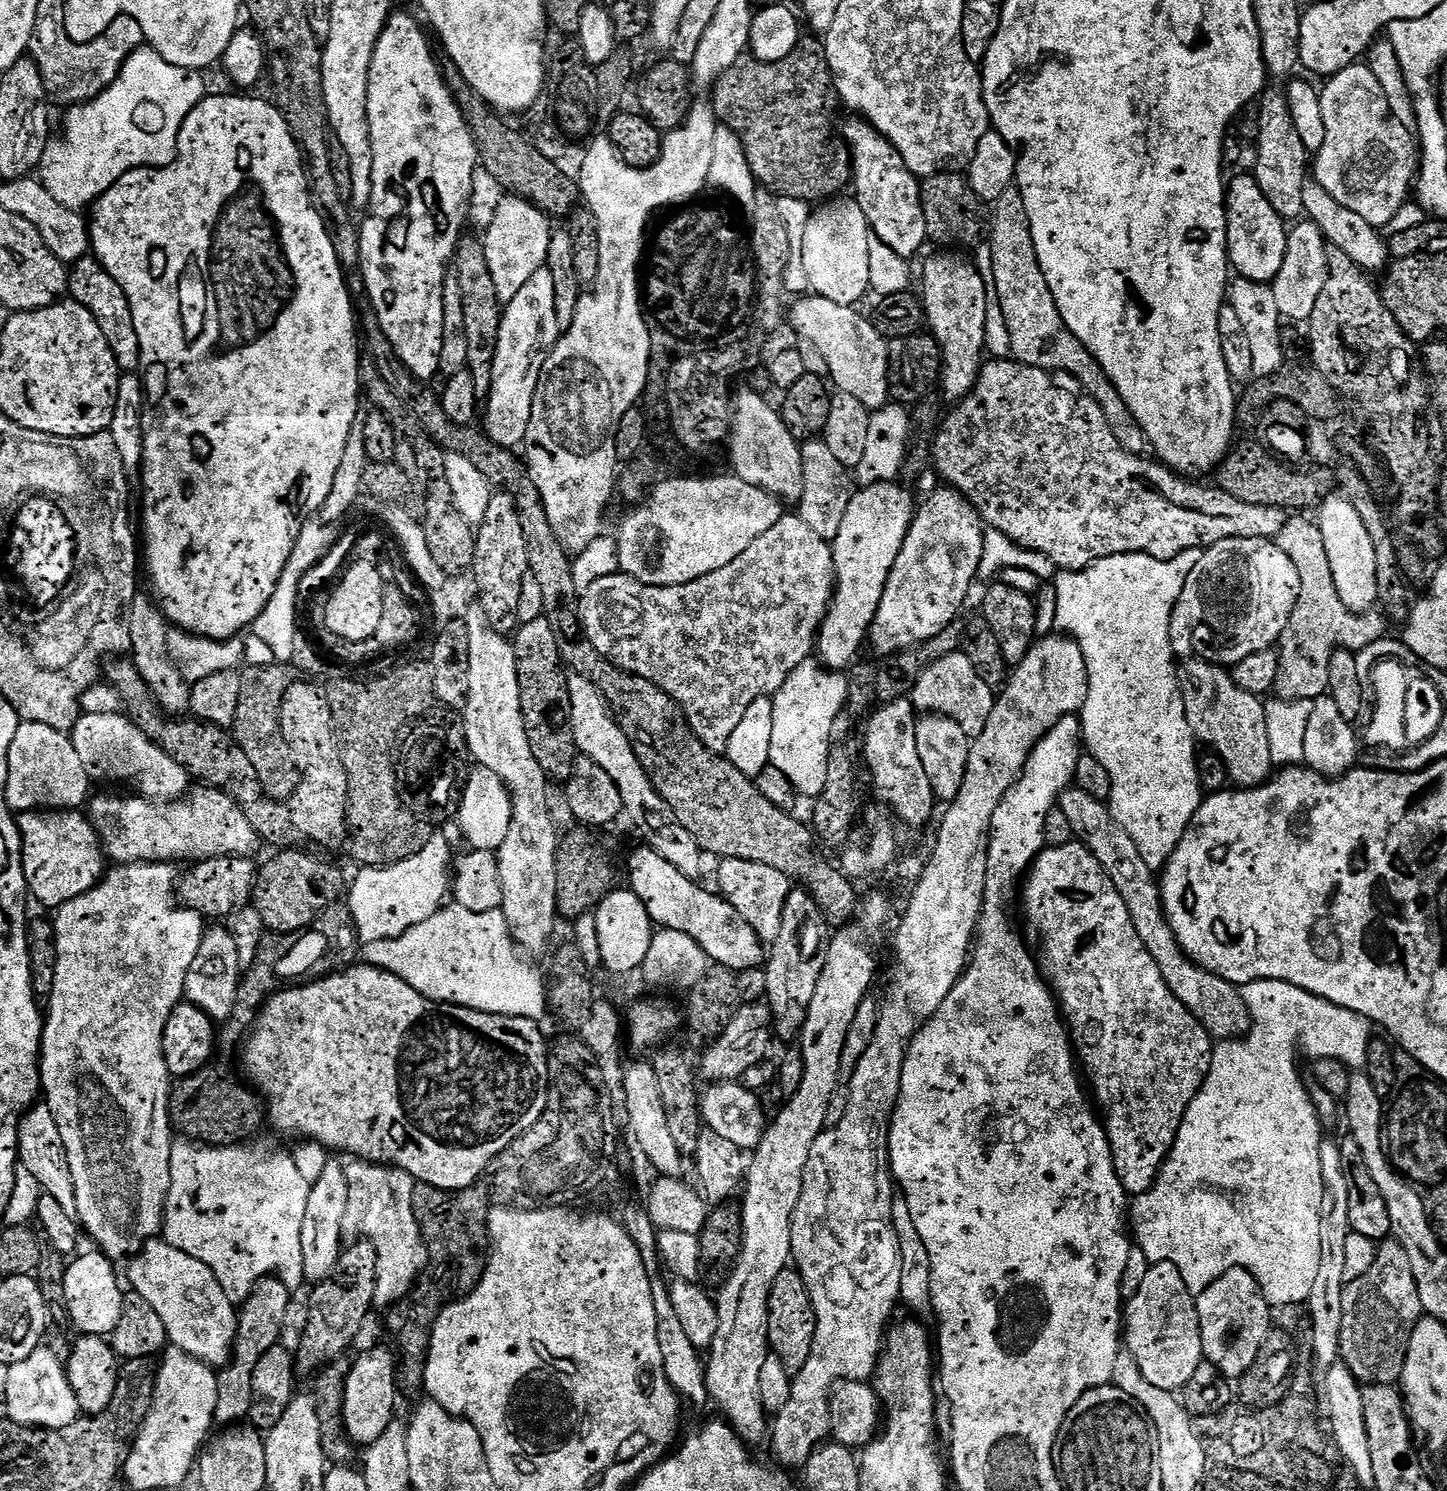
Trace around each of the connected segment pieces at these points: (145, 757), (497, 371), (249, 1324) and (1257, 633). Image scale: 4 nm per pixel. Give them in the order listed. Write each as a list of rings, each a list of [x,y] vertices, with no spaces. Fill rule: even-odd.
[[[120,712],[81,715],[70,737],[92,782],[129,780],[136,787],[135,791],[145,798],[176,798],[189,791],[188,771],[146,738],[146,734],[142,734],[140,727],[133,724],[127,715]]]
[[[545,266],[539,268],[530,277],[530,282],[518,290],[518,295],[502,308],[492,388],[486,397],[488,417],[484,424],[482,420],[483,431],[488,433],[491,440],[498,442],[498,446],[516,450],[523,445],[540,375],[561,335],[554,302],[554,274],[550,274]]]
[[[270,1275],[265,1280],[260,1280],[248,1299],[243,1301],[238,1312],[238,1330],[236,1343],[232,1346],[232,1359],[227,1366],[219,1369],[216,1378],[217,1425],[236,1426],[248,1420],[254,1386],[254,1369],[258,1367],[258,1362],[262,1359],[262,1354],[266,1354],[266,1350],[281,1343],[280,1331],[283,1330],[284,1319],[288,1316],[288,1296],[290,1296],[289,1288],[275,1275]]]
[[[1230,538],[1203,549],[1201,561],[1186,578],[1178,604],[1181,609],[1200,608],[1200,625],[1192,636],[1200,647],[1199,659],[1235,666],[1250,658],[1250,654],[1258,654],[1258,650],[1266,650],[1279,641],[1282,630],[1286,630],[1286,622],[1290,622],[1290,614],[1294,614],[1294,602],[1298,602],[1298,570],[1294,570],[1290,557],[1282,554],[1275,539]]]

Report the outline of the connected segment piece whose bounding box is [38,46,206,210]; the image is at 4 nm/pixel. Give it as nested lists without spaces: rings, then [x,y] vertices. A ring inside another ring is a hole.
[[[141,46],[133,52],[132,57],[122,66],[118,78],[94,99],[84,104],[73,104],[67,109],[68,117],[64,120],[64,137],[49,139],[46,150],[40,159],[38,179],[40,183],[62,202],[62,206],[77,210],[87,209],[95,205],[122,174],[135,168],[165,168],[176,158],[182,129],[188,115],[198,106],[206,95],[204,80],[199,71],[191,68],[179,68],[163,60],[150,46]],[[145,124],[152,128],[155,124],[162,124],[162,130],[146,134],[139,126]]]

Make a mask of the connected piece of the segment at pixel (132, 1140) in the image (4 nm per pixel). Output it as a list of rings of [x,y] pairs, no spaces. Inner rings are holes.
[[[171,863],[121,864],[113,867],[96,887],[63,904],[54,916],[57,966],[54,970],[53,990],[46,1000],[48,1008],[46,1004],[44,1037],[40,1043],[40,1086],[43,1099],[50,1106],[54,1122],[62,1134],[63,1145],[66,1146],[66,1158],[70,1162],[70,1174],[74,1178],[75,1219],[83,1231],[85,1228],[92,1235],[92,1240],[96,1243],[93,1245],[113,1262],[127,1261],[136,1253],[142,1252],[148,1240],[157,1239],[161,1235],[164,1207],[170,1190],[170,1158],[174,1132],[169,1123],[169,1096],[173,1081],[164,1057],[164,1031],[170,1014],[185,999],[186,974],[194,964],[194,954],[198,954],[198,946],[202,946],[206,931],[205,917],[178,903],[178,876],[176,880],[176,872],[172,868],[175,867]]]

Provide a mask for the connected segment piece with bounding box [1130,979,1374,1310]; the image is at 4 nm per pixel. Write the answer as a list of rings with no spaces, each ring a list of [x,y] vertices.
[[[1266,979],[1255,980],[1243,985],[1242,995],[1248,1011],[1250,1031],[1247,1036],[1234,1040],[1221,1040],[1212,1049],[1212,1061],[1210,1070],[1198,1090],[1198,1094],[1190,1102],[1186,1114],[1180,1123],[1180,1129],[1176,1135],[1176,1141],[1172,1149],[1168,1151],[1168,1158],[1160,1167],[1160,1172],[1152,1181],[1152,1189],[1143,1192],[1141,1196],[1135,1197],[1133,1206],[1130,1208],[1130,1232],[1134,1237],[1135,1247],[1146,1254],[1149,1265],[1158,1262],[1170,1262],[1178,1266],[1178,1274],[1182,1274],[1182,1282],[1190,1290],[1194,1297],[1201,1296],[1226,1270],[1241,1268],[1246,1270],[1258,1282],[1262,1294],[1266,1298],[1268,1307],[1273,1310],[1288,1308],[1291,1304],[1307,1305],[1310,1298],[1310,1290],[1317,1279],[1318,1265],[1321,1263],[1321,1211],[1322,1211],[1322,1163],[1319,1158],[1319,1146],[1322,1139],[1322,1125],[1318,1114],[1309,1098],[1306,1083],[1304,1084],[1299,1070],[1296,1068],[1298,1048],[1301,1046],[1303,1052],[1312,1060],[1322,1057],[1332,1057],[1343,1062],[1353,1070],[1366,1068],[1369,1046],[1374,1038],[1374,1030],[1370,1020],[1365,1016],[1358,1015],[1354,1011],[1346,1010],[1344,1007],[1334,1006],[1325,999],[1318,998],[1292,983],[1281,980]]]

